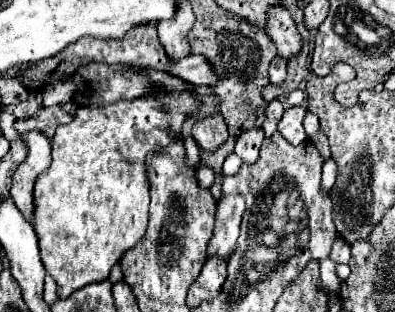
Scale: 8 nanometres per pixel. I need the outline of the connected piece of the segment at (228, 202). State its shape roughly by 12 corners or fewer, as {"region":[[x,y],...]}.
{"region":[[222,195],[208,253],[228,259],[236,247],[244,201]]}

